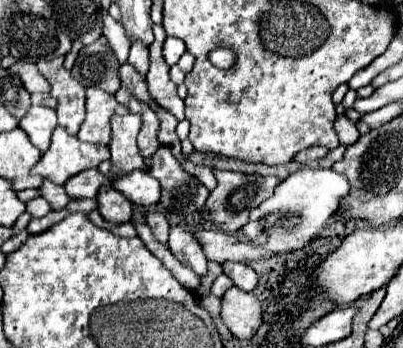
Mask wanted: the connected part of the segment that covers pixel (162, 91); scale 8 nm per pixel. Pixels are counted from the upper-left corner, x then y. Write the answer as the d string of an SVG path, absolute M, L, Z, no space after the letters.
M162 24L154 26L154 42L150 46L150 70L146 76L150 96L168 112L172 112L178 120L184 120L184 100L176 92L176 84L170 82L168 64L162 58L162 44L166 40L166 32Z

